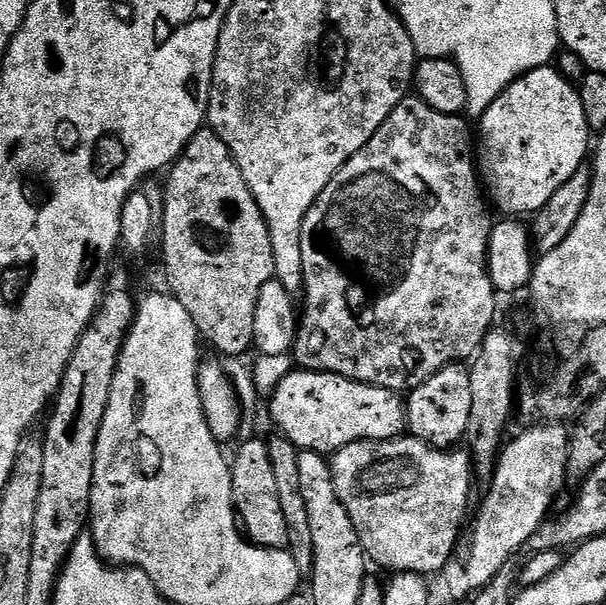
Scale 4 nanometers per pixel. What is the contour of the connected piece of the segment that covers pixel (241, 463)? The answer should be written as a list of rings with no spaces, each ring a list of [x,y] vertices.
[[[250,439],[247,443],[237,444],[238,452],[230,463],[230,476],[232,477],[232,497],[234,498],[234,510],[244,528],[250,542],[264,549],[276,549],[285,551],[288,548],[288,524],[284,519],[284,512],[280,505],[280,492],[276,489],[276,473],[272,473],[272,465],[268,457],[268,443],[263,439]]]

